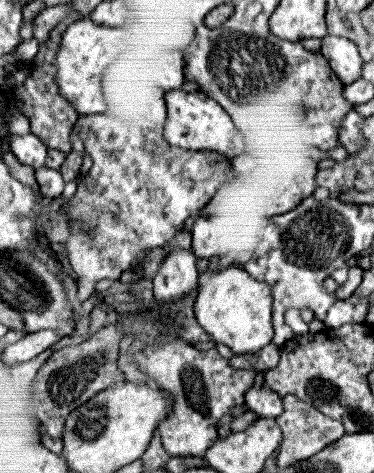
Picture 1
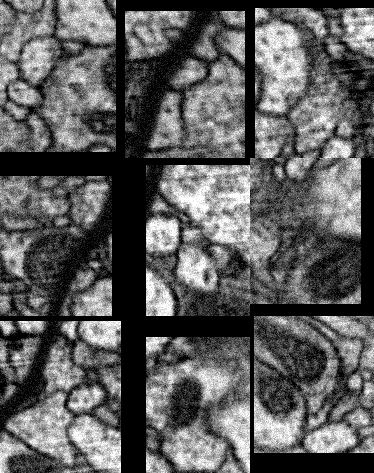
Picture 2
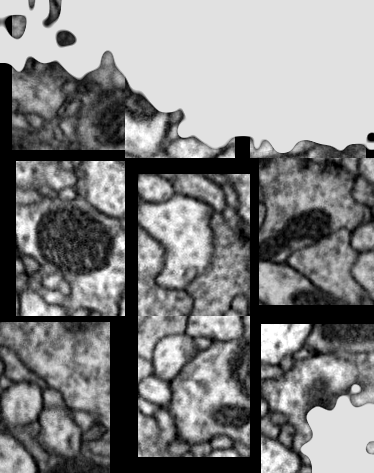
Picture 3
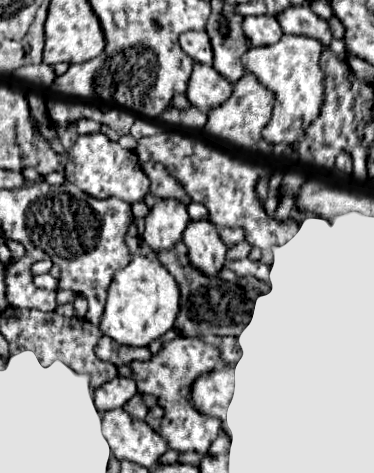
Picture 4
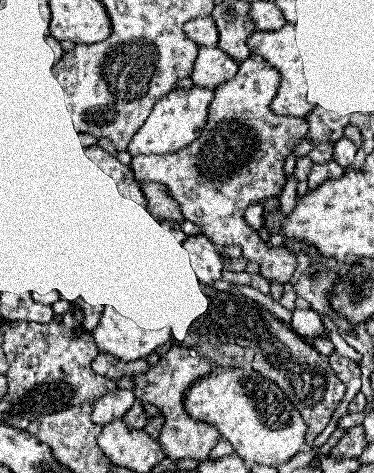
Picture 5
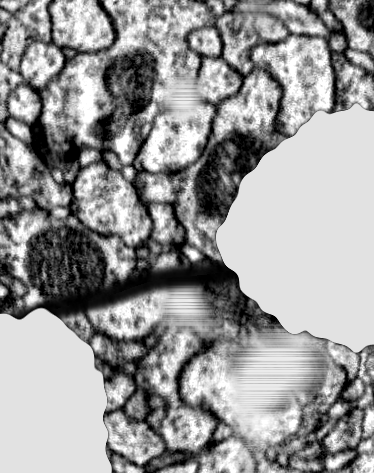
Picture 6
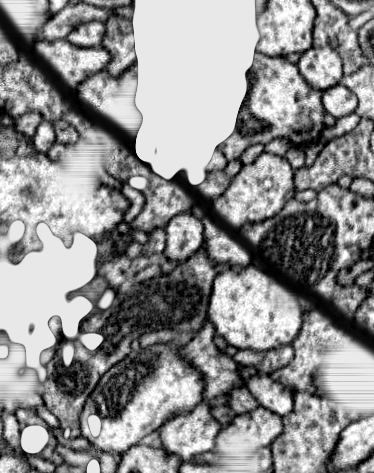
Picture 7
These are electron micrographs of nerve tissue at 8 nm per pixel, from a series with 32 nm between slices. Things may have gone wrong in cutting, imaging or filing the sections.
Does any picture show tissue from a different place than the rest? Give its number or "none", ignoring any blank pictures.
none

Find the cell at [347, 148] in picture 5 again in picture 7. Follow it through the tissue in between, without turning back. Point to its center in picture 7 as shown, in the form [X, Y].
[44, 138]

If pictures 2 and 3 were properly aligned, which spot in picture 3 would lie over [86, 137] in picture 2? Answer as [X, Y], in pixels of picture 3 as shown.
[208, 430]

